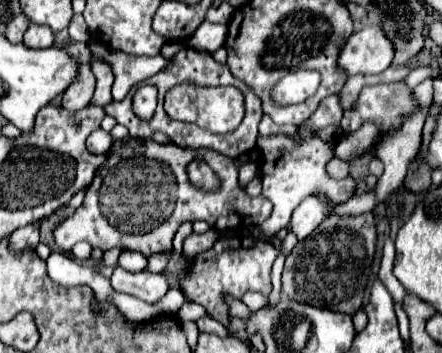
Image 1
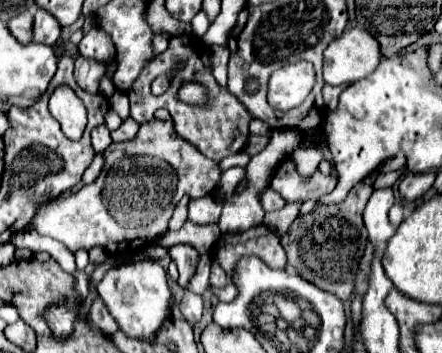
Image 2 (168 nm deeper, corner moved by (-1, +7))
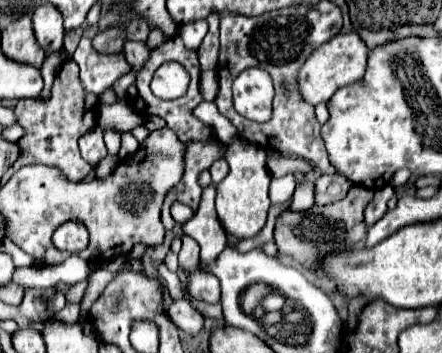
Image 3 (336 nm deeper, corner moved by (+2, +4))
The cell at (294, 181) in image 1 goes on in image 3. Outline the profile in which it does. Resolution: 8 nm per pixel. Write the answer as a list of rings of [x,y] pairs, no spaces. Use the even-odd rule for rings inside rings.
[[[293,174],[282,176],[282,178],[272,178],[270,200],[272,200],[272,204],[284,204],[292,198],[294,191],[295,178]]]

